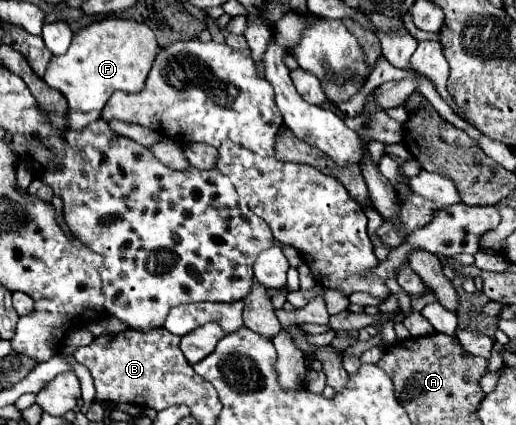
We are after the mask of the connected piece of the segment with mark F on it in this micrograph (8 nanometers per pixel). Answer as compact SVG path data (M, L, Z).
M110 17L76 33L70 49L60 57L52 57L44 81L68 99L70 111L102 111L114 91L138 93L144 89L158 51L156 35L148 25Z

